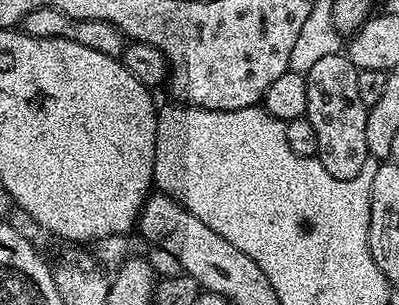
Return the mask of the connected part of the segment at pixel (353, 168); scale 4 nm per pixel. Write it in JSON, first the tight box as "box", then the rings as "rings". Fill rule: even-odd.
{"box":[306,52,370,180],"rings":[[[335,52],[326,54],[326,58],[307,65],[306,75],[306,115],[310,126],[314,126],[318,134],[318,150],[316,156],[326,166],[326,174],[334,174],[339,180],[349,180],[362,170],[362,166],[370,159],[366,150],[366,118],[368,107],[362,102],[358,95],[358,69],[348,61],[347,55]]]}

